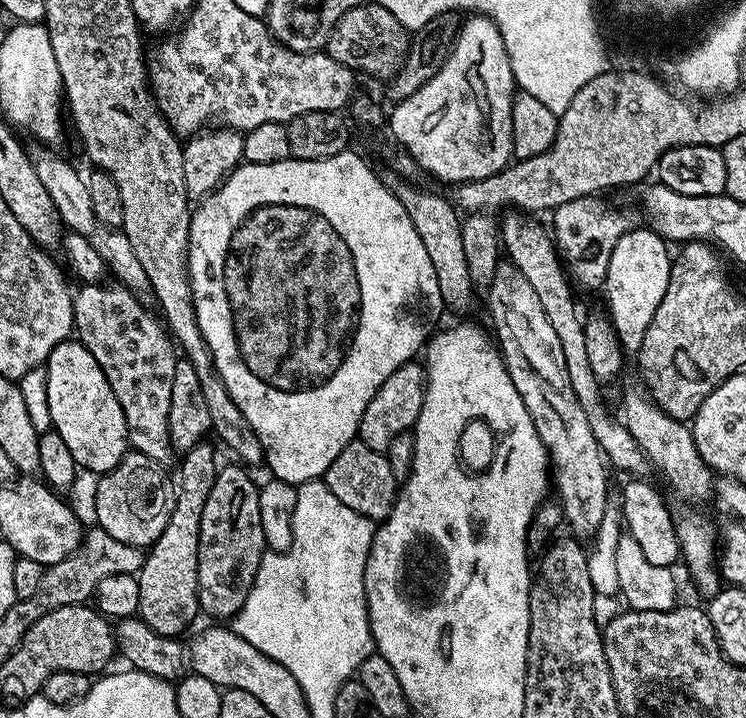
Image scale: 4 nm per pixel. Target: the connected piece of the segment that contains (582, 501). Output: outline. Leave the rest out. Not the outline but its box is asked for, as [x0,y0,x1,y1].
[486,262,609,537]

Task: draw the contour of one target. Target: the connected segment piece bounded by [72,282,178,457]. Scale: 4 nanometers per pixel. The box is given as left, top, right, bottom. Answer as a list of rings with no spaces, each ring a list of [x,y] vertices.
[[[119,282],[108,283],[81,283],[80,289],[75,289],[72,297],[74,332],[79,343],[94,354],[94,362],[102,366],[102,374],[106,374],[106,382],[110,382],[118,406],[122,406],[129,445],[137,452],[155,457],[160,454],[156,452],[166,448],[170,382],[174,382],[178,352],[161,317],[155,311],[148,312],[137,293]]]

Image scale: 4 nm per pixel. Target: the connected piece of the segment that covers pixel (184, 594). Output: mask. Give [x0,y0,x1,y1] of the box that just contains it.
[136,442,218,637]

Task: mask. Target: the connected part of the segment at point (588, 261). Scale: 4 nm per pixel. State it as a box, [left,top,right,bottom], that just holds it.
[550,196,634,288]

